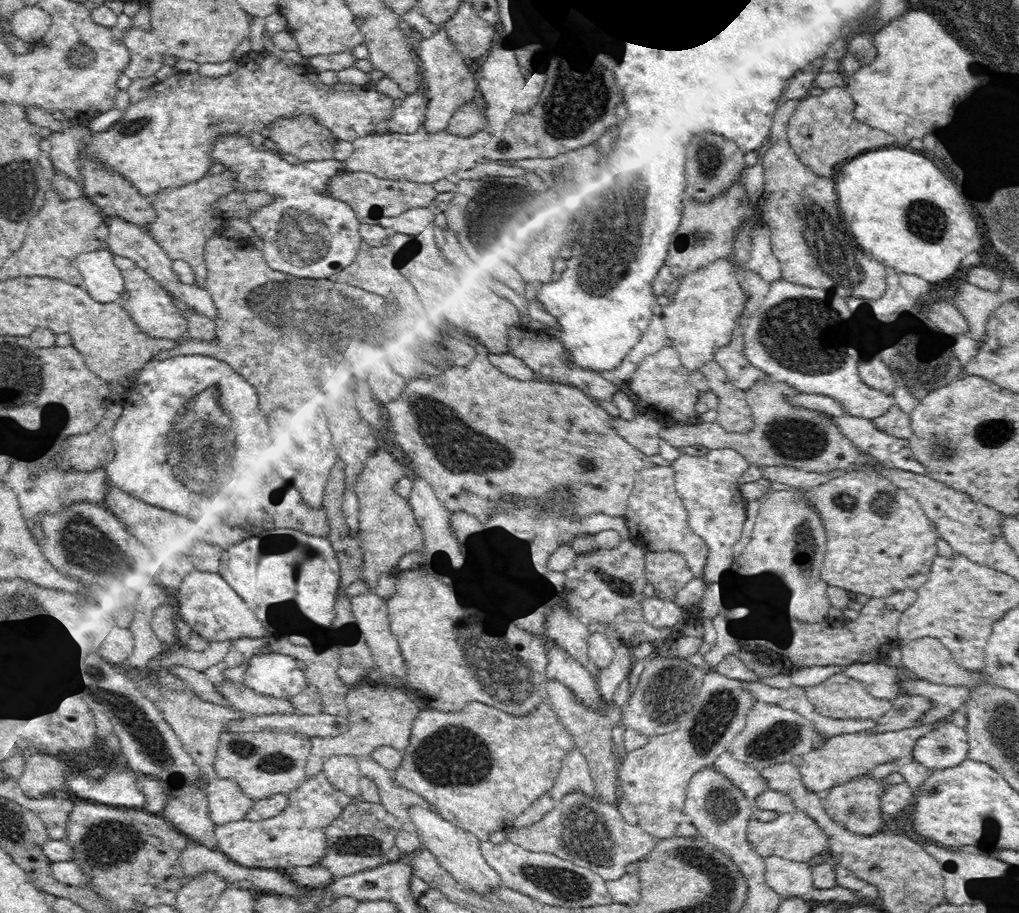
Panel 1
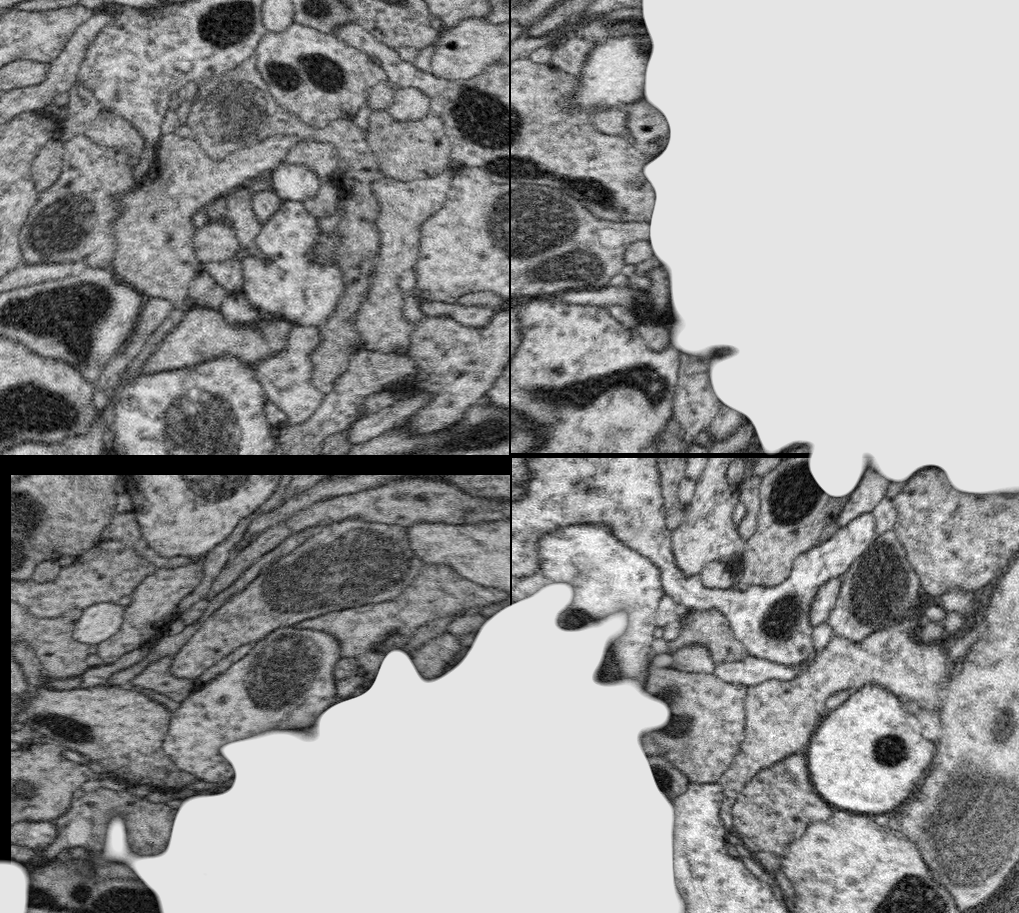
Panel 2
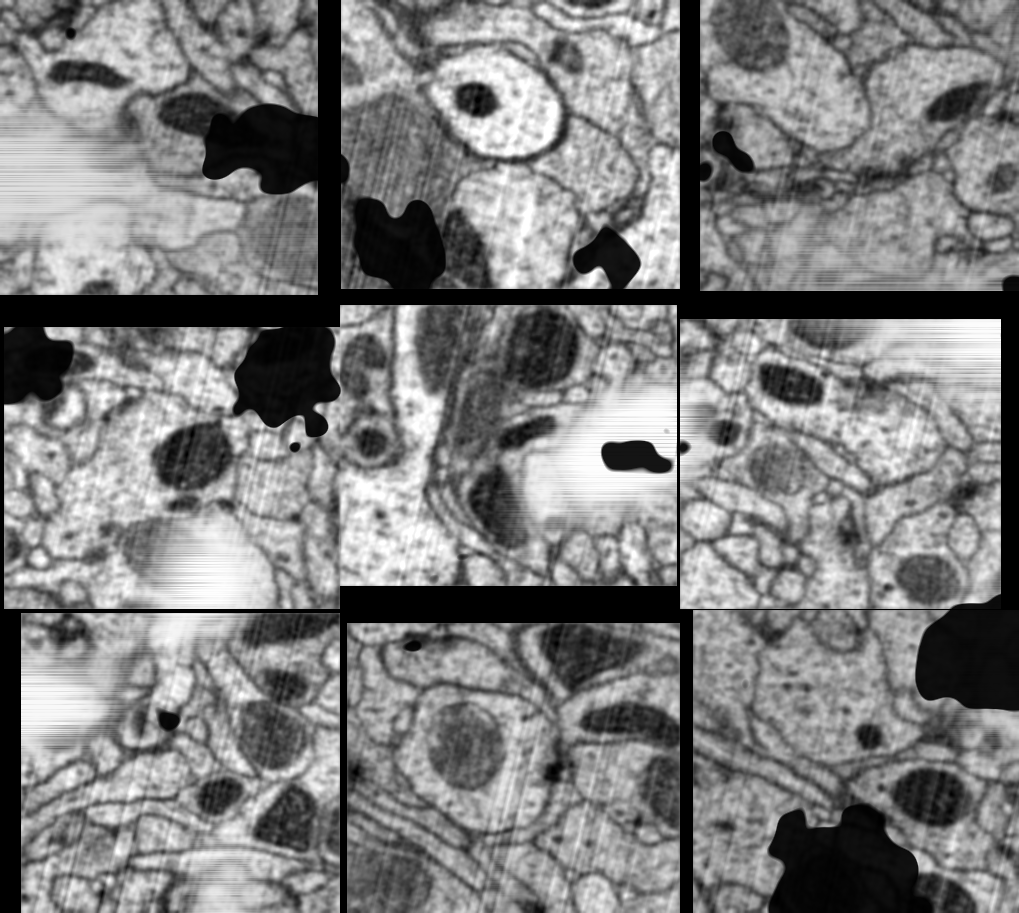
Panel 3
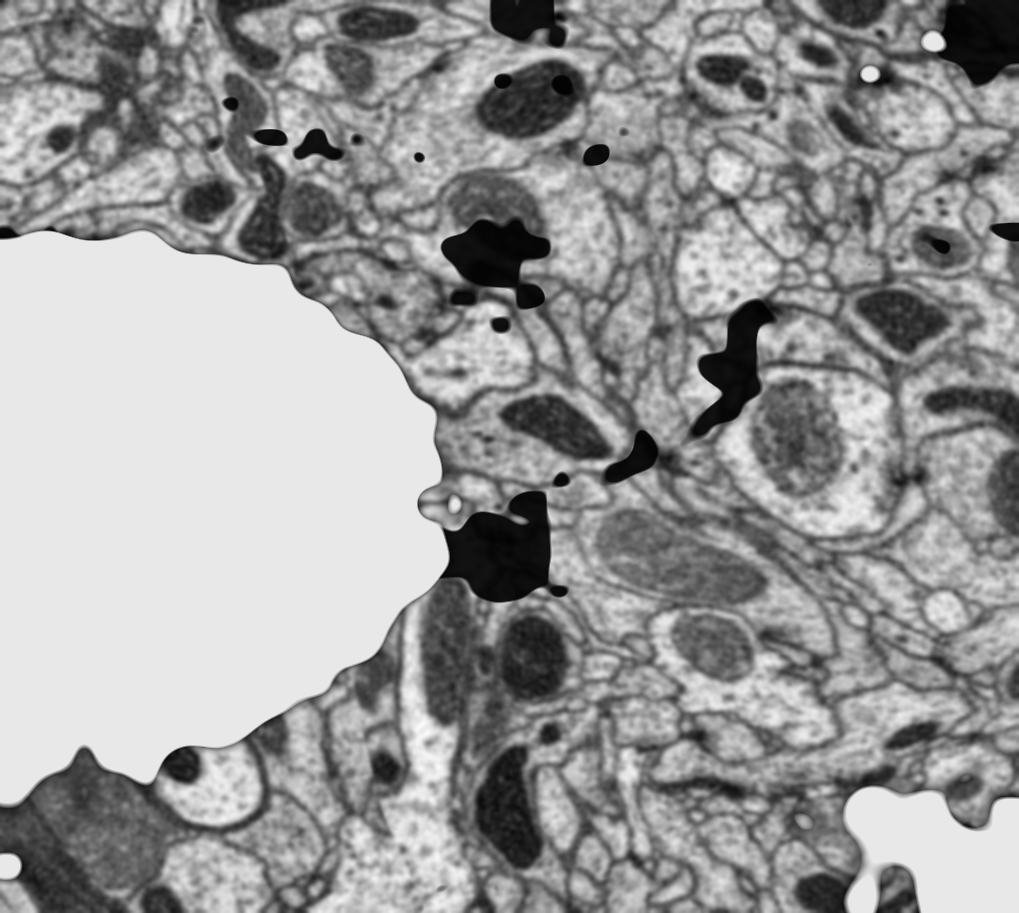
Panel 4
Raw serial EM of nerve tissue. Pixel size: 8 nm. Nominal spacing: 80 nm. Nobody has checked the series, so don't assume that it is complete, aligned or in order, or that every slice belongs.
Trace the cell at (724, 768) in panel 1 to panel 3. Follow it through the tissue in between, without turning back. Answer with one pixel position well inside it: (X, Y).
(221, 742)

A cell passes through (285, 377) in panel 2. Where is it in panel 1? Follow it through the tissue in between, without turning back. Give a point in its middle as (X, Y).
(307, 461)

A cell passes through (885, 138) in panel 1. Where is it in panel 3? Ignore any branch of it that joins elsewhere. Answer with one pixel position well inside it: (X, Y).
(592, 163)

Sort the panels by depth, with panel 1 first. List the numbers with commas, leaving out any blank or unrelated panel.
1, 4, 3, 2

